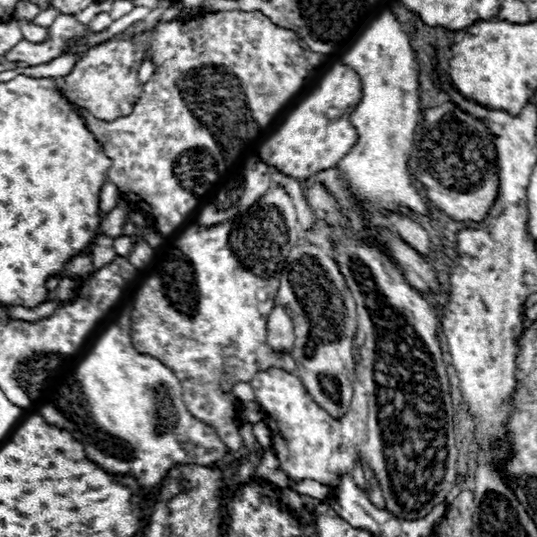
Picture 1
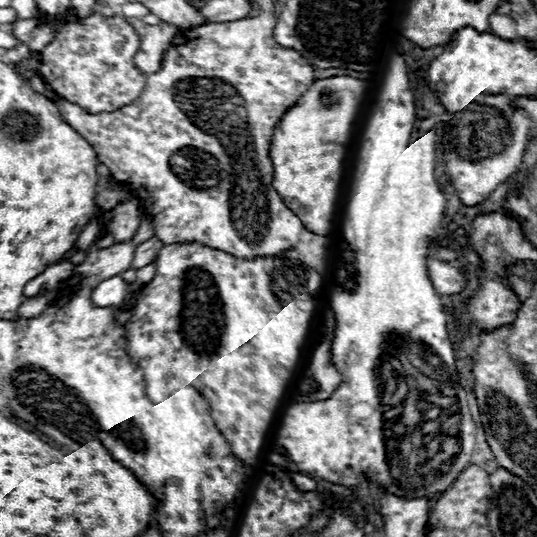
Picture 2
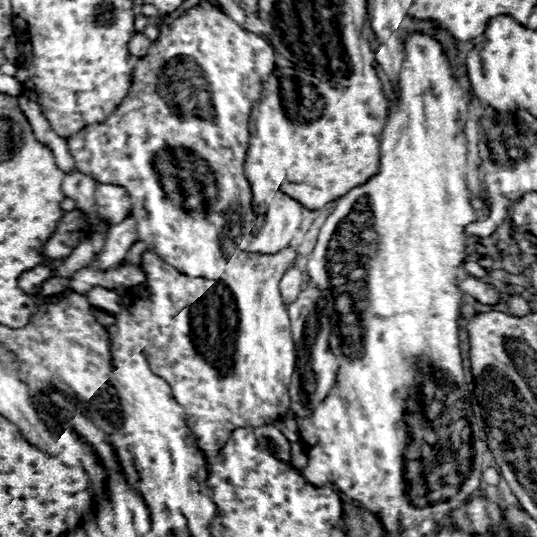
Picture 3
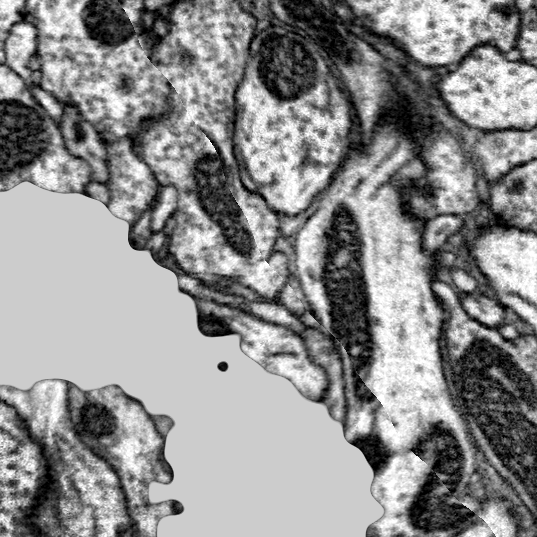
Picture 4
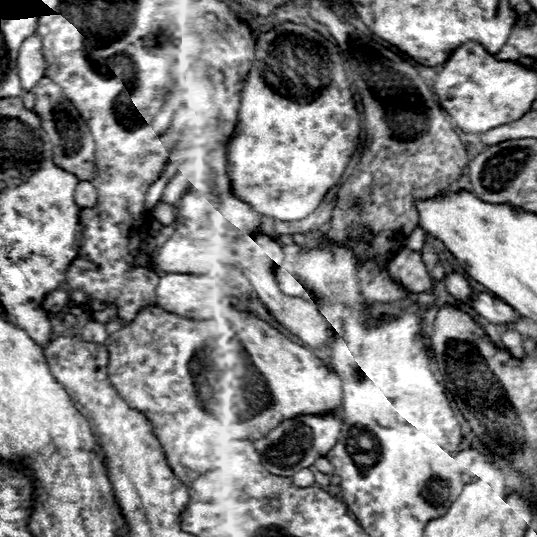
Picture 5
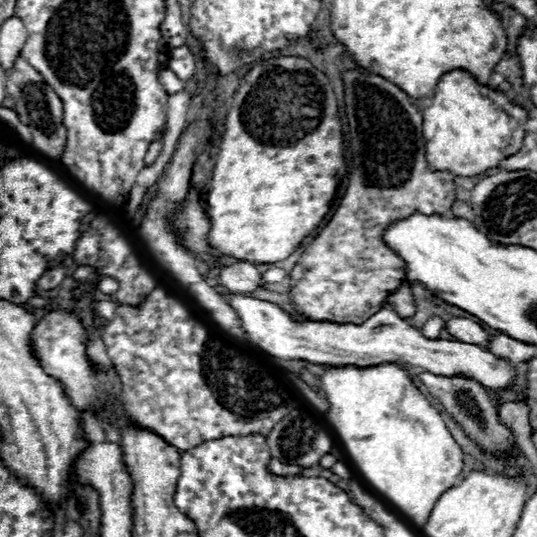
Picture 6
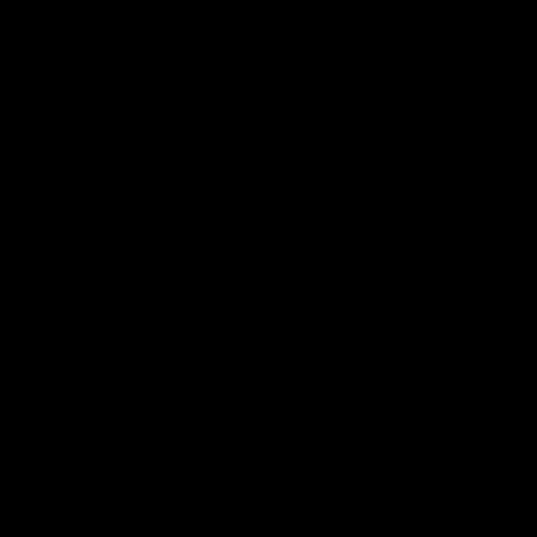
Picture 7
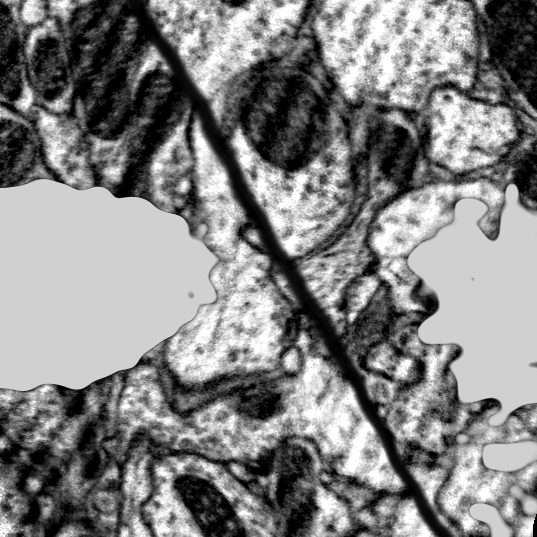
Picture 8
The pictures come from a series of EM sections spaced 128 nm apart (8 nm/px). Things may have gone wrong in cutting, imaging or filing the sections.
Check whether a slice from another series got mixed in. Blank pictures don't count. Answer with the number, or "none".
none

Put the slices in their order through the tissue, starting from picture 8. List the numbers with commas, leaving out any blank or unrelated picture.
8, 6, 5, 4, 3, 2, 1

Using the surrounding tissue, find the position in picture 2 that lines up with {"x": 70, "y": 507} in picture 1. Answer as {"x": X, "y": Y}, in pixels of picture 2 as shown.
{"x": 102, "y": 504}

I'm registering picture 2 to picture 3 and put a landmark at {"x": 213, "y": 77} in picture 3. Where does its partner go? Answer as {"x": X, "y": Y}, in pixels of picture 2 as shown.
{"x": 238, "y": 96}

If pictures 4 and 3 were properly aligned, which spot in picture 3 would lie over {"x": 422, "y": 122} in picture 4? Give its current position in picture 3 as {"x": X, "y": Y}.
{"x": 444, "y": 119}

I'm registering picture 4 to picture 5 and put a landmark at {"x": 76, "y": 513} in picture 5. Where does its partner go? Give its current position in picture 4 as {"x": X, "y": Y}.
{"x": 56, "y": 503}

